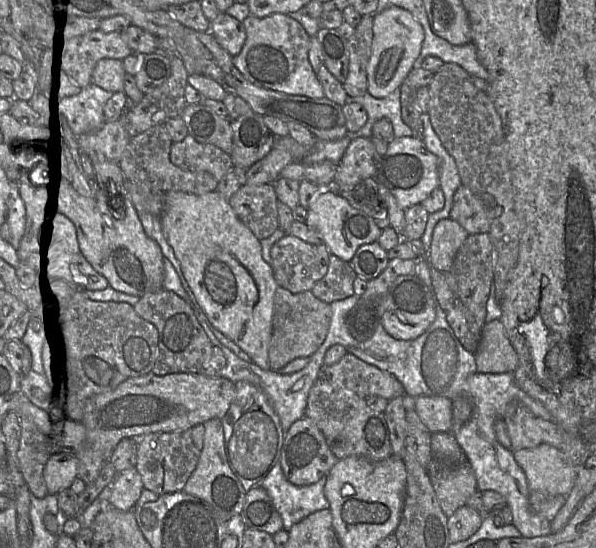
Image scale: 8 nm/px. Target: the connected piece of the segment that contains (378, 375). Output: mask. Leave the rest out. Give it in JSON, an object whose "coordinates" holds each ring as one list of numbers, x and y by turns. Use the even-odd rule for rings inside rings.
{"coordinates":[[347,352,340,361,322,368,321,378,326,378,332,385,348,389,366,400,367,396,377,395,390,401,406,395,403,384,392,374,379,369]]}

